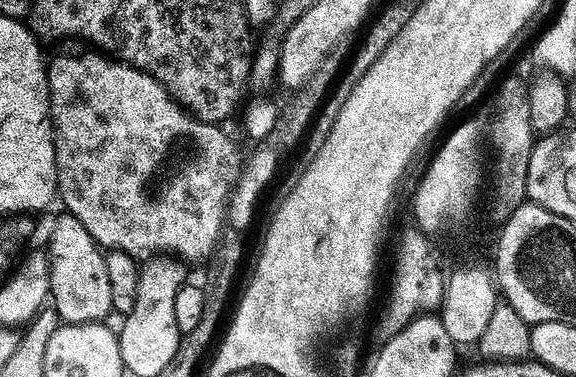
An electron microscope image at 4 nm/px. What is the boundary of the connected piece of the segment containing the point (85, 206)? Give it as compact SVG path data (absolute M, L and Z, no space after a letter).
M85 51L89 52L65 52L54 60L52 57L47 64L49 105L53 107L53 126L59 149L59 200L60 203L65 203L64 211L70 216L79 218L79 222L87 226L87 234L91 234L91 238L95 238L95 242L101 245L102 249L122 252L138 262L148 262L162 254L176 258L189 266L201 263L204 265L213 260L214 253L217 252L225 236L223 234L227 232L230 203L243 171L240 146L231 137L225 136L224 127L208 124L198 120L193 113L186 112L154 76L148 76L130 64L122 64L120 60L112 59L100 51Z

